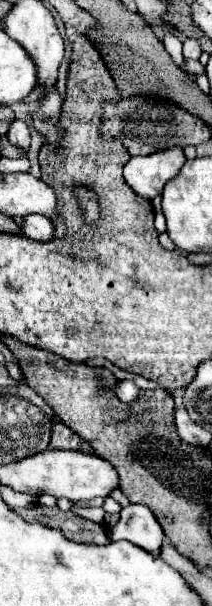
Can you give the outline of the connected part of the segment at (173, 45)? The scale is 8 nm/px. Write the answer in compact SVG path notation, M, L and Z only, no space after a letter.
M169 32L169 34L165 36L163 44L165 44L167 52L171 54L173 62L175 62L175 64L179 64L179 66L181 66L181 70L187 70L187 68L185 68L185 58L183 58L183 54L181 54L181 40L179 40L179 38L175 38L175 36Z

